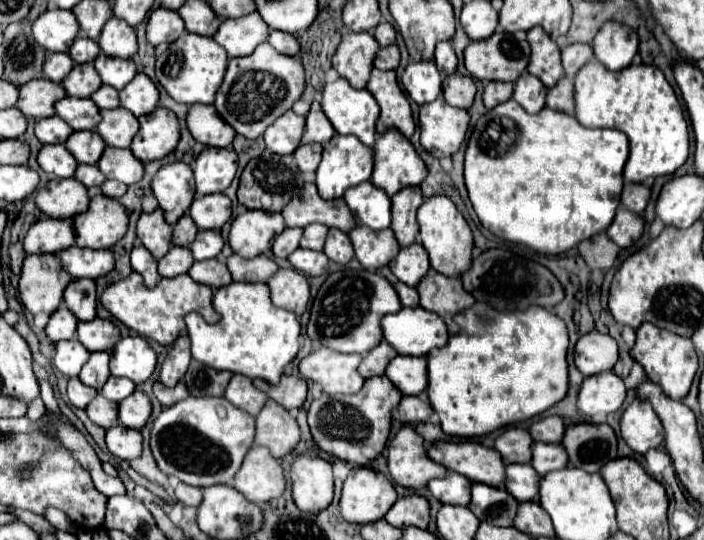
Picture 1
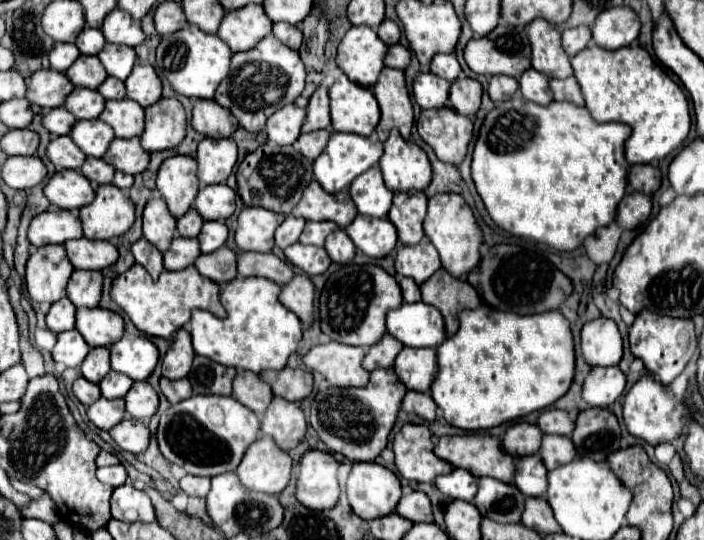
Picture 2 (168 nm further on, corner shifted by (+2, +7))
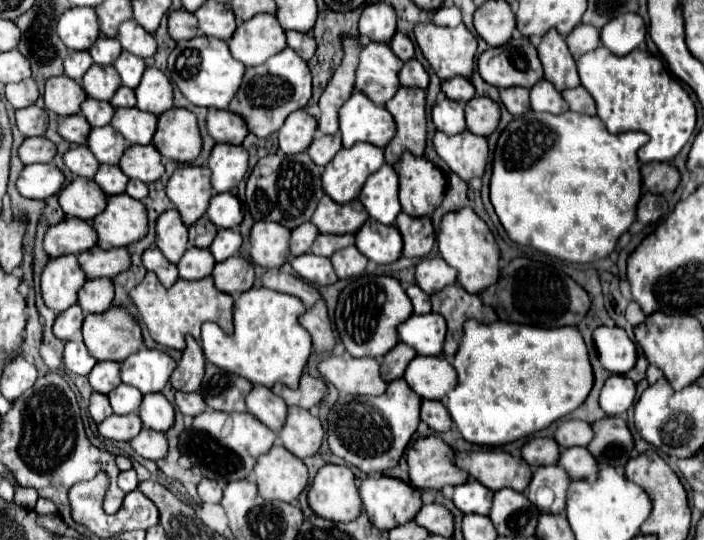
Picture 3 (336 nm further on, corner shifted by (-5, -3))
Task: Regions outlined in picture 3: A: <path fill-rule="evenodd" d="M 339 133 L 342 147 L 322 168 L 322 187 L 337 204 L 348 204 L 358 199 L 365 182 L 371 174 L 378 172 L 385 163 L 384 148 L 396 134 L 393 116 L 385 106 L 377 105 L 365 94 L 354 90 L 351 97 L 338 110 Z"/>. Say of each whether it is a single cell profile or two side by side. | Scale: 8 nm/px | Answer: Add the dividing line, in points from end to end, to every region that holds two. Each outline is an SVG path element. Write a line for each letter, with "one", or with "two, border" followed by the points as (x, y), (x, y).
A: two, border (342, 147), (349, 147), (358, 141), (364, 141), (383, 149)

